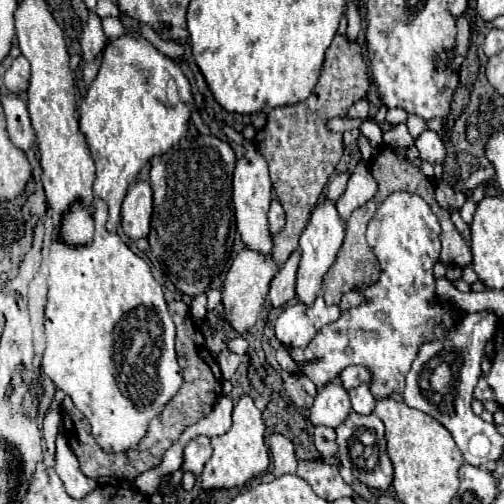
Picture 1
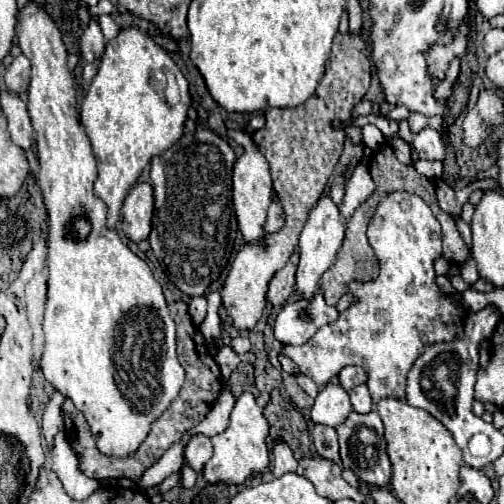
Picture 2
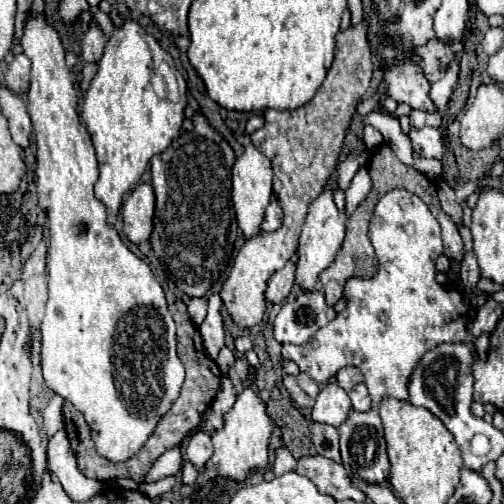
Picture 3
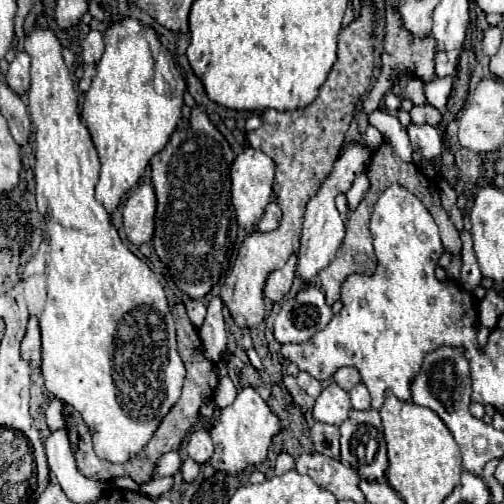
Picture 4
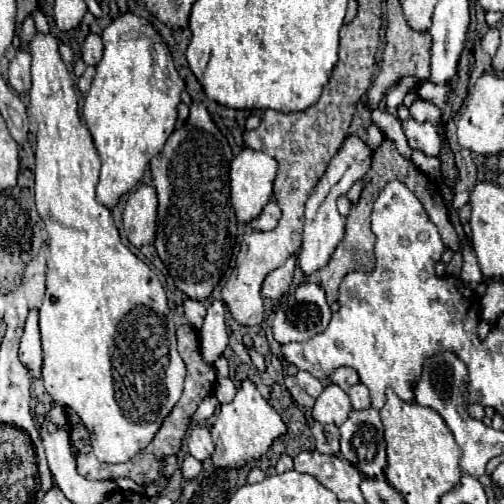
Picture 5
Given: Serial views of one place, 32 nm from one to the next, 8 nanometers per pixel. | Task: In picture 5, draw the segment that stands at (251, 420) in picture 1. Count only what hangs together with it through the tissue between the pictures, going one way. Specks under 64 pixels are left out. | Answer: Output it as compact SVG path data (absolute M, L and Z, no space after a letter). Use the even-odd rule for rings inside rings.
M246 378L240 384L234 400L220 406L220 414L214 418L210 432L212 432L212 440L216 446L212 454L214 466L238 468L246 464L248 460L260 458L278 436L284 436L286 424L280 418L280 414L270 406L270 402L258 392L256 384Z

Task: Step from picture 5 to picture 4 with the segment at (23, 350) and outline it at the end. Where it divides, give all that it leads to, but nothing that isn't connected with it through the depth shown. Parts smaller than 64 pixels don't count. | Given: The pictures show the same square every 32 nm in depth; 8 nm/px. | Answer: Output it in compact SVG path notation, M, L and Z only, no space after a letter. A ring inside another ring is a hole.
M30 316L30 322L26 326L26 336L22 340L22 356L32 364L32 368L40 366L40 328L38 328L38 318Z

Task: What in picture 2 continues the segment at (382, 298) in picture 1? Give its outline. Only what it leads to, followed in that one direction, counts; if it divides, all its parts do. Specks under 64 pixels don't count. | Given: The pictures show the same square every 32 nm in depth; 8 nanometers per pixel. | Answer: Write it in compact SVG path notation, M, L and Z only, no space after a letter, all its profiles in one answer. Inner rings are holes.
M390 192L376 208L370 224L368 224L368 240L378 262L380 262L380 274L378 278L370 282L350 282L348 292L356 298L354 304L350 304L348 310L340 312L338 320L322 326L312 340L308 340L302 346L284 346L282 354L294 360L302 374L310 376L318 386L328 384L342 368L346 366L362 366L368 380L366 386L370 390L374 406L388 396L406 398L406 376L412 368L412 364L420 358L420 352L424 348L456 340L464 334L464 318L468 310L462 306L460 298L456 294L444 294L436 284L434 274L434 260L442 254L442 240L440 240L440 224L434 218L432 210L424 204L424 200L410 192Z

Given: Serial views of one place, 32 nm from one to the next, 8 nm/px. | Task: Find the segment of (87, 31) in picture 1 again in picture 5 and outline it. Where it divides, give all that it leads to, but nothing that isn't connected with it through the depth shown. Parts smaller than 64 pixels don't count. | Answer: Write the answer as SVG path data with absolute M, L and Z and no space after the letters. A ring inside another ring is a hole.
M90 34L82 46L82 60L88 64L88 66L96 66L100 60L102 60L102 40L100 36L96 34Z

